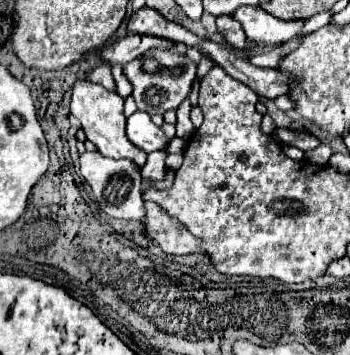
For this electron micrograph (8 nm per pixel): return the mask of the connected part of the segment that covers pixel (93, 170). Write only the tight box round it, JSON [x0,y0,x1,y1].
[80,153,144,221]

